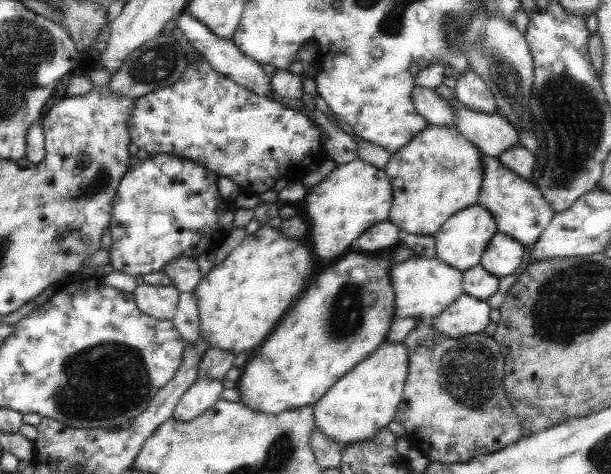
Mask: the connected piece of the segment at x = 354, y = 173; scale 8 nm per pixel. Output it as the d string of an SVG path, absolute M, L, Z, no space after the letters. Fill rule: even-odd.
M359 159L350 161L349 164L336 165L335 170L325 180L307 190L305 199L298 204L299 215L308 223L306 239L311 244L316 260L328 264L336 256L352 248L355 240L368 228L387 220L392 202L392 185L384 169L376 169L374 165Z

